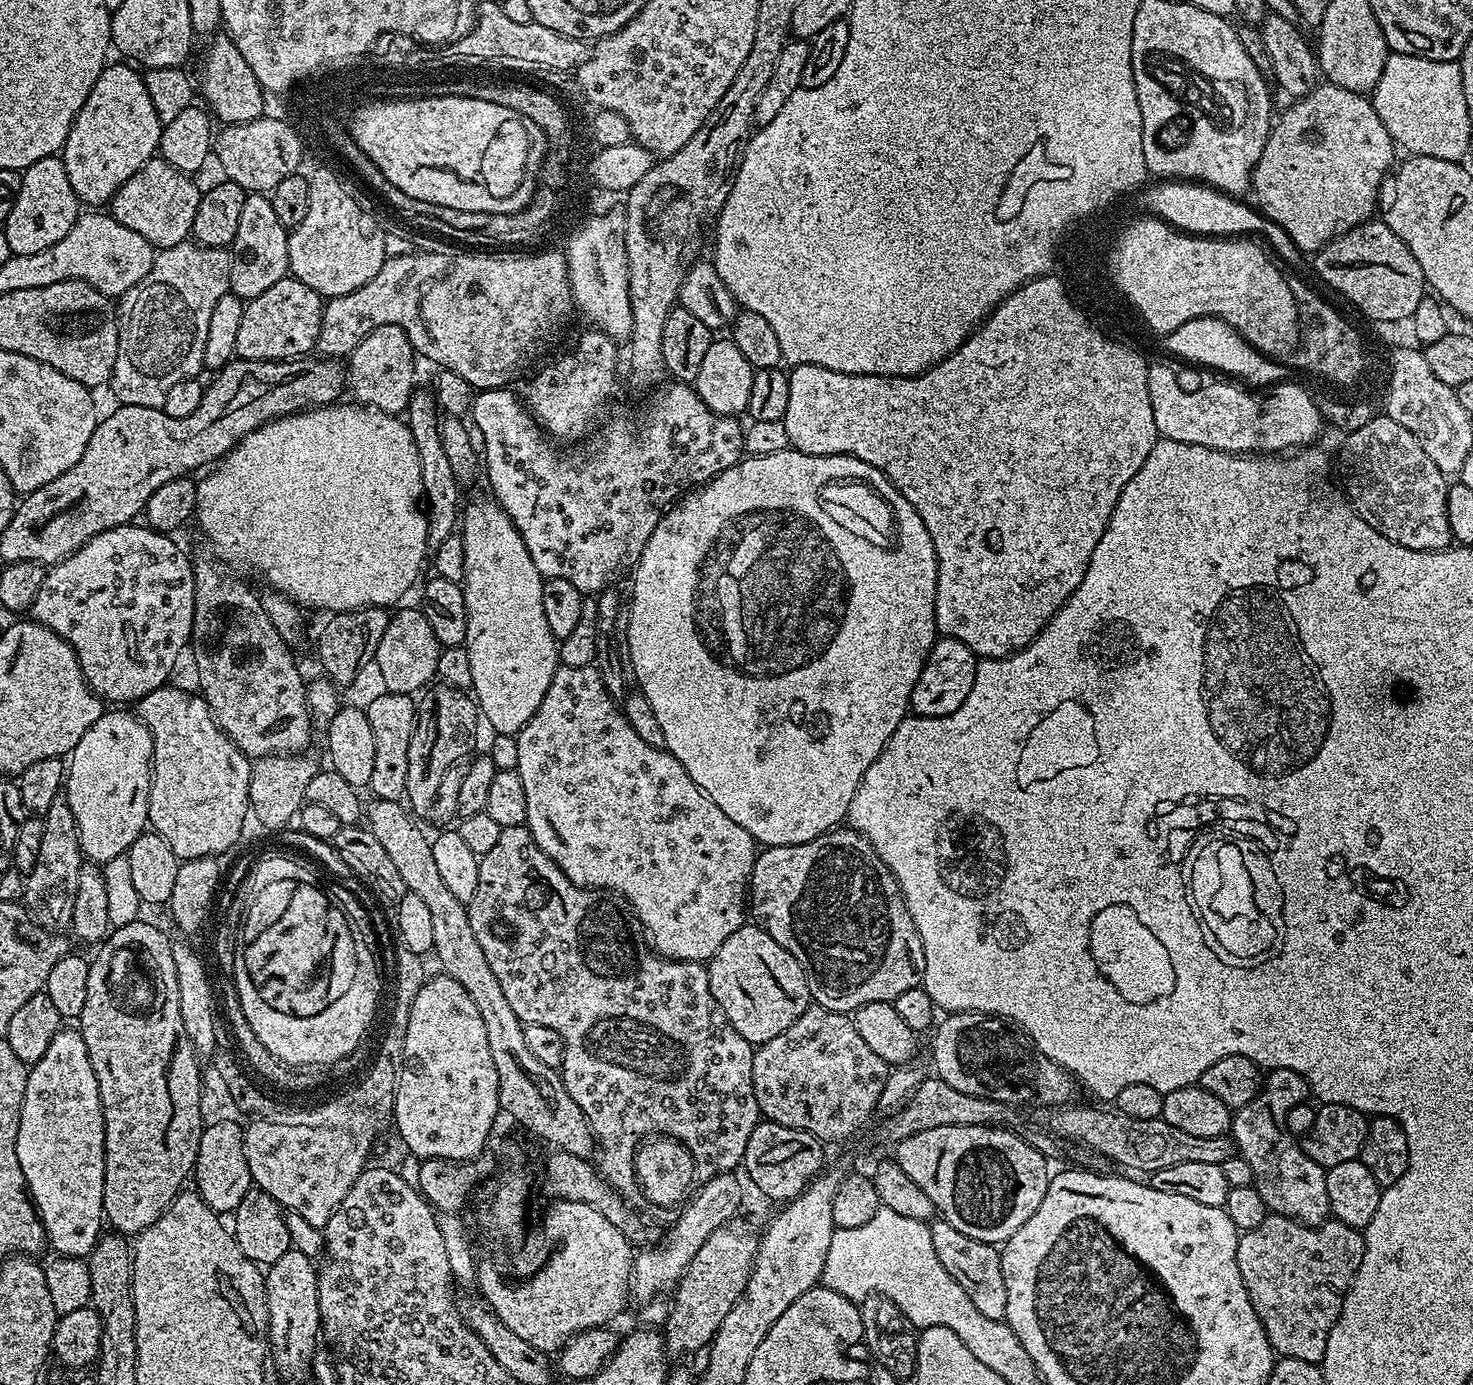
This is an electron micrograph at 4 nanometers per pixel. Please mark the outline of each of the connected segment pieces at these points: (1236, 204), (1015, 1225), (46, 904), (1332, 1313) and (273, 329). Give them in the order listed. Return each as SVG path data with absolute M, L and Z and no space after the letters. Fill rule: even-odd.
M1168 180L1156 184L1158 185L1152 188L1147 187L1141 193L1143 195L1142 204L1149 211L1147 212L1149 215L1161 219L1171 227L1186 234L1212 238L1232 238L1256 234L1252 232L1263 232L1274 246L1277 252L1275 255L1282 262L1284 260L1294 267L1292 268L1294 270L1300 269L1298 267L1303 264L1304 253L1290 236L1255 207L1252 209L1244 204L1245 201L1196 182Z
M934 1126L934 1130L922 1130L922 1134L899 1141L894 1159L954 1230L962 1230L962 1234L978 1238L978 1242L1000 1246L1042 1206L1050 1179L1049 1161L1015 1131L1008 1130L1004 1126Z
M61 794L50 802L50 810L42 813L42 843L38 849L38 862L24 878L24 899L31 919L45 930L64 930L71 925L74 914L74 894L78 888L78 870L82 863L80 835L70 810L67 795Z
M1275 1214L1268 1215L1262 1223L1254 1226L1254 1230L1243 1233L1238 1242L1238 1270L1242 1274L1242 1282L1246 1286L1246 1294L1250 1298L1250 1302L1254 1306L1254 1310L1258 1314L1258 1318L1262 1322L1262 1326L1266 1330L1266 1334L1272 1343L1272 1351L1277 1357L1289 1356L1290 1358L1298 1358L1302 1362L1310 1362L1311 1364L1320 1364L1326 1354L1326 1340L1330 1334L1330 1330L1334 1326L1334 1322L1338 1322L1340 1311L1342 1310L1342 1302L1344 1296L1348 1293L1348 1287L1354 1282L1354 1274L1358 1274L1358 1266L1362 1266L1362 1254L1364 1253L1364 1234L1361 1229L1346 1226L1346 1222L1335 1218L1329 1218L1323 1224L1310 1225L1299 1224L1297 1220L1291 1216L1277 1216Z
M289 274L283 276L270 290L258 294L258 298L247 301L242 314L242 327L238 330L236 356L242 360L299 360L307 357L315 349L320 327L324 321L325 301L306 282Z

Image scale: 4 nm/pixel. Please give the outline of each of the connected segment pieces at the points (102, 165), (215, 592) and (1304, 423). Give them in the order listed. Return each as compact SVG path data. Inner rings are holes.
M109 63L94 82L94 90L82 102L82 110L74 118L70 126L70 134L62 149L62 159L66 166L66 178L70 178L70 186L74 186L74 194L84 206L104 206L116 195L117 190L143 166L145 162L157 155L160 146L160 129L158 110L154 110L154 102L150 102L150 94L146 90L143 75L131 63Z
M219 556L195 557L192 573L196 583L194 594L194 622L190 652L208 656L204 668L202 695L212 708L212 715L220 729L227 734L249 758L261 756L291 756L305 751L312 740L314 717L308 711L306 680L300 677L300 668L291 656L290 645L282 642L282 634L274 630L274 622L262 610L259 595L243 584L241 577L229 568Z
M1153 359L1148 366L1150 406L1154 410L1154 426L1165 440L1186 442L1190 446L1206 446L1237 454L1284 454L1289 450L1300 450L1311 445L1315 441L1312 439L1320 432L1320 408L1312 401L1311 394L1296 384L1283 382L1276 384L1271 390L1249 390L1244 386L1239 388L1239 383L1217 378L1211 371L1189 366L1179 359L1165 359L1156 361Z

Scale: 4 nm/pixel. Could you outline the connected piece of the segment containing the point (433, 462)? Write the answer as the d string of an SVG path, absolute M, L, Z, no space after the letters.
M413 391L406 409L406 423L410 434L414 438L414 446L418 446L418 462L422 466L422 511L426 518L426 538L429 549L434 550L446 542L458 528L458 521L462 516L462 503L460 504L460 491L462 485L454 478L454 470L446 458L446 449L442 447L442 434L440 421L442 413L438 407L435 395L431 391Z

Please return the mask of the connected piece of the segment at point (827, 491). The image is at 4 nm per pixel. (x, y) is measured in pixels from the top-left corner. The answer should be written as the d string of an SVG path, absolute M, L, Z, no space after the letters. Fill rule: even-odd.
M836 476L836 480L824 480L820 488L816 488L816 504L820 504L820 512L836 524L836 528L844 528L852 540L860 540L860 544L868 544L868 548L876 548L876 552L900 552L900 520L896 520L896 504L872 484L872 480L848 480L848 476ZM868 520L876 525L871 528Z

